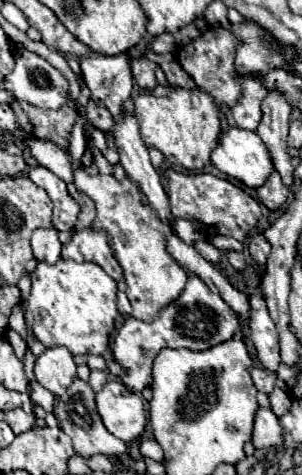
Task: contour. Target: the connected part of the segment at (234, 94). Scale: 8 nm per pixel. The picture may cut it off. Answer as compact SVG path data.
M209 27L201 37L193 39L189 45L185 45L177 53L179 65L193 77L197 87L207 91L217 103L225 103L229 107L233 107L239 101L239 97L241 97L239 75L233 69L235 45L237 45L237 39L233 37L233 33L229 33L223 27Z

